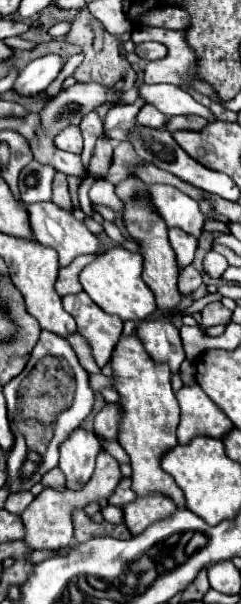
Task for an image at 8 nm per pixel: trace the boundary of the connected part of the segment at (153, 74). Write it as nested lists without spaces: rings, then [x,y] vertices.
[[[141,28],[133,34],[133,40],[157,40],[167,46],[167,56],[163,60],[149,62],[145,66],[147,78],[143,76],[143,84],[177,84],[177,86],[189,86],[199,90],[201,94],[209,96],[211,100],[219,102],[217,96],[213,94],[213,88],[207,86],[205,82],[197,80],[195,74],[195,52],[187,46],[183,32],[179,30],[161,30],[161,28]]]

